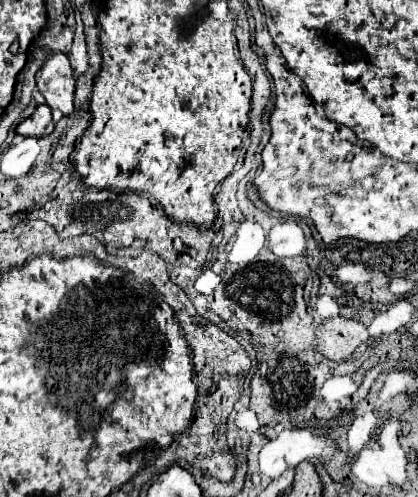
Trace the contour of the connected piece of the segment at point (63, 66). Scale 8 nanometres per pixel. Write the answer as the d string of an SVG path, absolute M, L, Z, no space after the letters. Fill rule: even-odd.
M52 53L44 65L36 73L36 83L42 95L46 97L46 105L52 109L60 109L64 115L74 111L72 103L72 67L66 53Z

